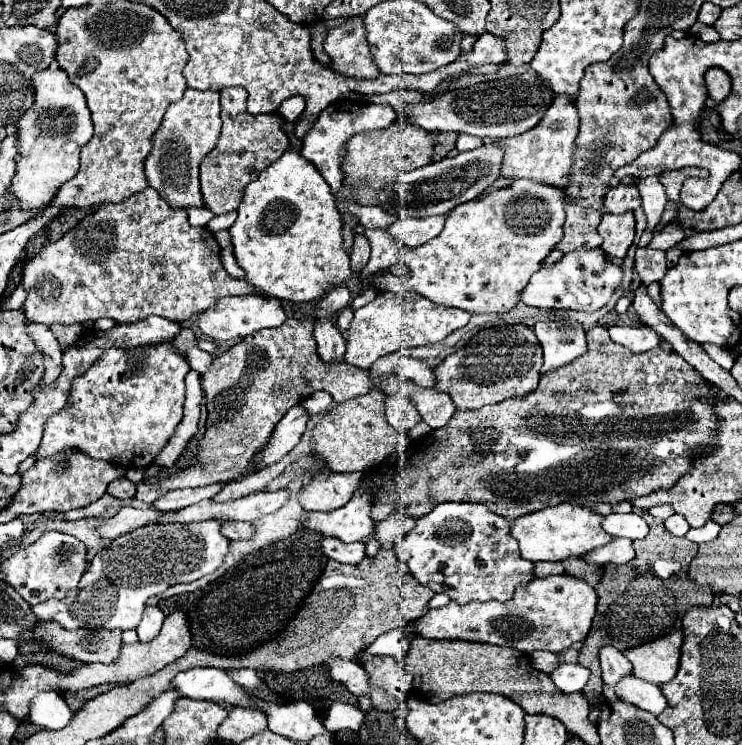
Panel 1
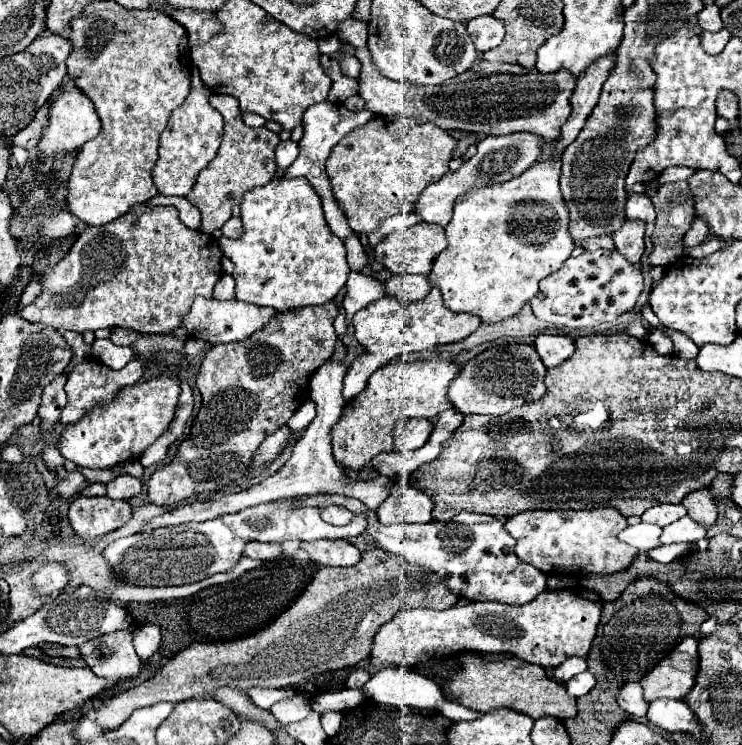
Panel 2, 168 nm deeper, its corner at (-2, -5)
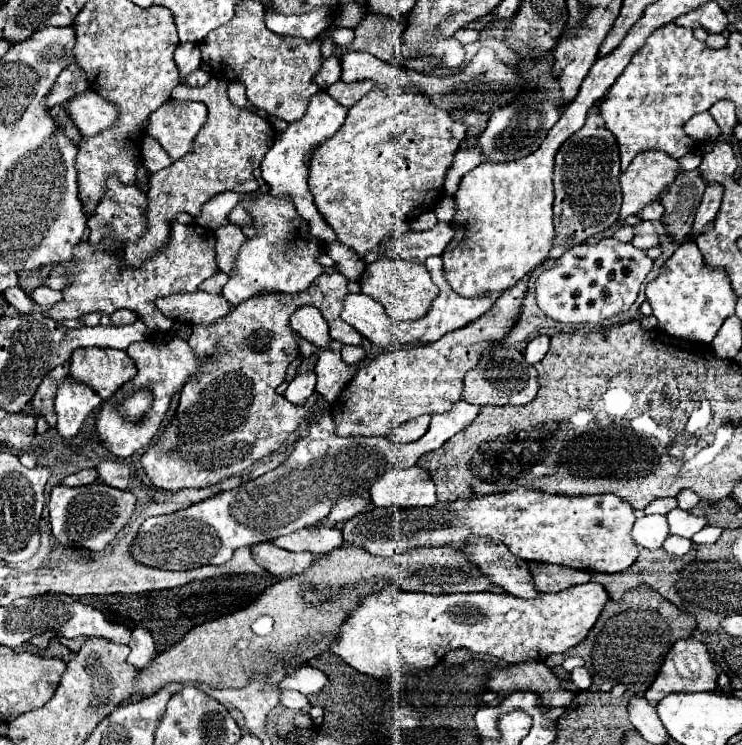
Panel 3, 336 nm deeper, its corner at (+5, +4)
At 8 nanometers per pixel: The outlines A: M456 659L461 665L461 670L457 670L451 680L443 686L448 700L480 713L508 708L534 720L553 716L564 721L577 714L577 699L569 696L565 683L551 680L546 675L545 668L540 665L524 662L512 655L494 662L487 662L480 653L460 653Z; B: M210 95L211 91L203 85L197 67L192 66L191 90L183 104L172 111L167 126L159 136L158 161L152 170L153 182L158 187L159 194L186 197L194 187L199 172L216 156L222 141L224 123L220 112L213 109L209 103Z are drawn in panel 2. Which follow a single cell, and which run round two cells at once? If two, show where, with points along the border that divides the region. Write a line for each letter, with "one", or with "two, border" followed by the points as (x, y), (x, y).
A: one
B: one

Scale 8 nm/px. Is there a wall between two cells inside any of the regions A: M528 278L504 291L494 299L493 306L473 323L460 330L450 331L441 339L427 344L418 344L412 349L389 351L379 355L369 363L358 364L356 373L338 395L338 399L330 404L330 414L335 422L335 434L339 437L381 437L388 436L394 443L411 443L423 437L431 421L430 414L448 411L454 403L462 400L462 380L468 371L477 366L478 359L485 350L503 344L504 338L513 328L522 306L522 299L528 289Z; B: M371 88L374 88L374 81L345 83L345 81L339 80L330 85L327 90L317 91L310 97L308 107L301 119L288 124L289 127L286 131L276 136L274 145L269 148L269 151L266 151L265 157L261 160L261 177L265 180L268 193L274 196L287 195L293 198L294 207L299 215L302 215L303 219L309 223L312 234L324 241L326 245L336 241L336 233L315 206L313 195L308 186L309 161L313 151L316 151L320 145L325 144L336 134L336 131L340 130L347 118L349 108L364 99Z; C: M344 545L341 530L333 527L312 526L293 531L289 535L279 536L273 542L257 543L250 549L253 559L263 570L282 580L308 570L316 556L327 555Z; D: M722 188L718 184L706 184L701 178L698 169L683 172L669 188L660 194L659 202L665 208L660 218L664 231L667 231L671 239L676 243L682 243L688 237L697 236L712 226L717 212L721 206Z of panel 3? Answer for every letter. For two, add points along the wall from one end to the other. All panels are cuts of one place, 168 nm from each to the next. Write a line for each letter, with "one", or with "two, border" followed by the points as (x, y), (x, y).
A: two, border (429, 414), (423, 413), (404, 420), (388, 436)
B: two, border (326, 90), (330, 96), (348, 108)
C: two, border (272, 543), (287, 550), (308, 551), (315, 556)
D: two, border (708, 184), (696, 206), (691, 226), (692, 234)

